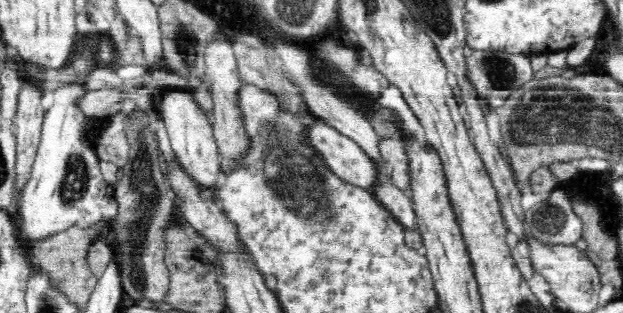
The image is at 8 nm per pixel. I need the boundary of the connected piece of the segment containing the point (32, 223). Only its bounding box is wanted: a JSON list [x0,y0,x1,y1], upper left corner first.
[17,82,118,254]

